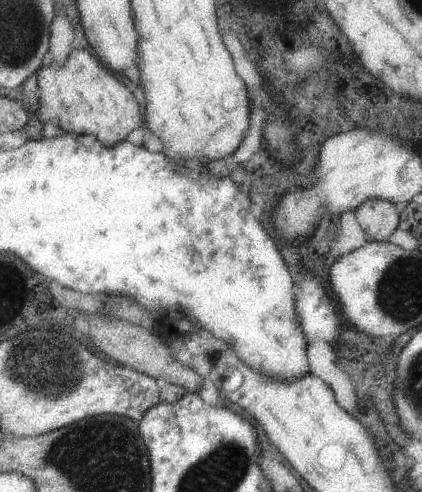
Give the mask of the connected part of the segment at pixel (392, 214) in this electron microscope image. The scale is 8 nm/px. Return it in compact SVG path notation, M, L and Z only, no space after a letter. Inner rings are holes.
M372 198L356 210L357 220L373 241L390 241L399 226L399 212L394 202Z

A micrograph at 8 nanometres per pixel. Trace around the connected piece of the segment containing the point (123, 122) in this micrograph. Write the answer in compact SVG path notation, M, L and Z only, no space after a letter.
M73 49L63 66L51 64L37 72L37 114L41 122L59 120L64 132L97 136L105 146L117 146L141 126L141 106L129 86L89 50Z

